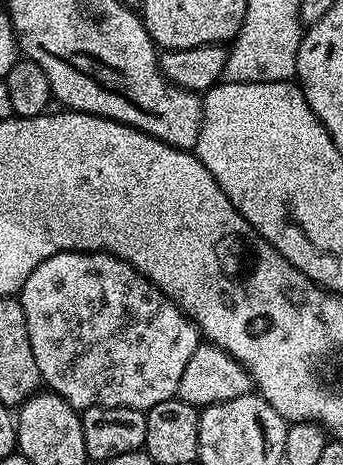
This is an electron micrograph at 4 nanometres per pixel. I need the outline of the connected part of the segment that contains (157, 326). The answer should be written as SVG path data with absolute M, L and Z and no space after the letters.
M58 252L53 254L53 258L45 258L45 262L41 262L41 266L37 266L33 274L29 274L23 291L18 293L17 299L25 310L29 346L33 346L33 358L37 358L37 370L41 374L43 384L62 400L69 402L69 406L73 406L76 410L97 406L146 410L157 406L157 402L176 399L181 373L184 372L189 358L193 358L193 350L197 350L201 342L201 333L195 327L194 320L190 320L161 289L153 286L153 282L146 280L132 264L127 264L121 258L111 256L107 252Z

